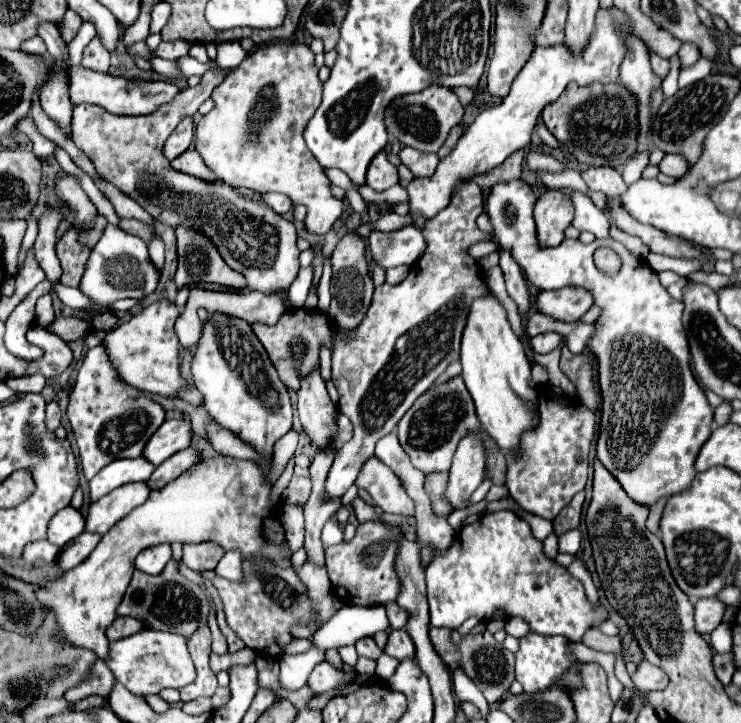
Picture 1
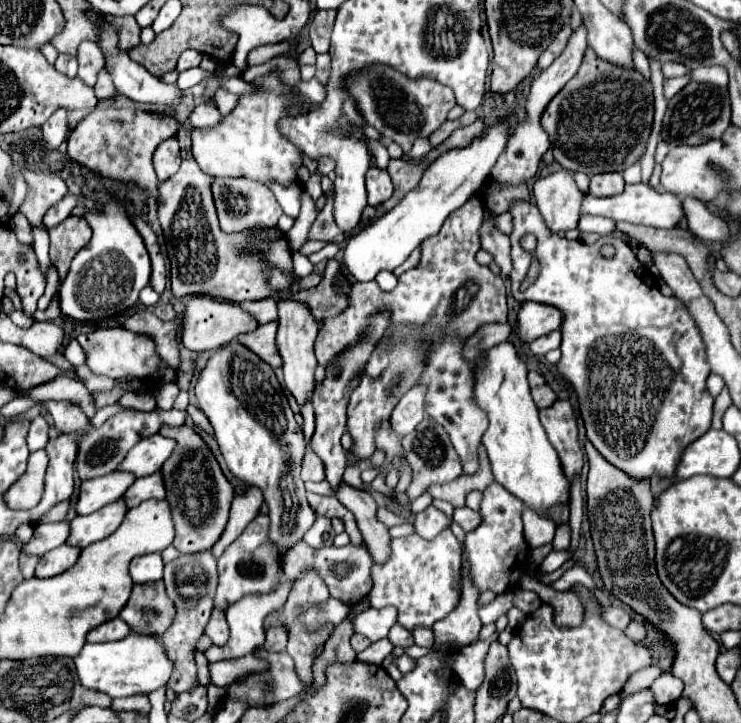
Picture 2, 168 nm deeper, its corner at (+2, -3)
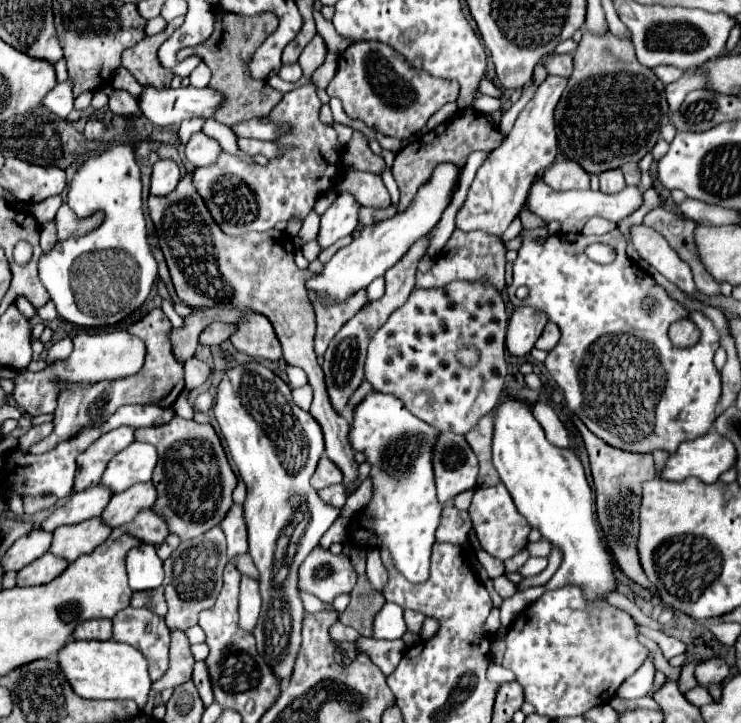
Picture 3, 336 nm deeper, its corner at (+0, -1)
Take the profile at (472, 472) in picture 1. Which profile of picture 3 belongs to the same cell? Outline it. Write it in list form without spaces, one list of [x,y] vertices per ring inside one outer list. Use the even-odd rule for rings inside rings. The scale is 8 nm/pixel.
[[[452,281],[438,289],[414,289],[408,301],[398,307],[390,319],[376,331],[370,339],[368,359],[366,359],[366,379],[376,391],[396,395],[402,399],[418,419],[434,425],[436,429],[452,431],[458,435],[468,433],[480,417],[490,413],[504,389],[506,381],[506,355],[504,355],[504,335],[506,335],[508,315],[506,303],[494,285],[484,281]],[[464,345],[474,345],[480,349],[480,363],[472,369],[462,367],[456,361],[456,351]]]

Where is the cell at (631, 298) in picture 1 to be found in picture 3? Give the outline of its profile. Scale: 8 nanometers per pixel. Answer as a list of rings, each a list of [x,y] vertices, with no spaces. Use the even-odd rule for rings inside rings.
[[[544,227],[522,231],[522,237],[524,241],[514,261],[514,283],[508,287],[508,297],[516,307],[528,305],[544,311],[548,319],[560,327],[562,337],[548,353],[544,365],[562,389],[566,405],[572,409],[572,413],[578,415],[596,437],[602,437],[608,445],[632,453],[650,453],[656,449],[674,453],[682,441],[708,433],[714,425],[716,403],[722,393],[720,371],[714,365],[714,353],[720,347],[720,333],[714,323],[702,311],[686,309],[682,303],[672,299],[652,279],[652,275],[642,273],[642,269],[626,257],[626,239],[618,229],[602,237],[586,237],[582,233],[548,235]],[[598,241],[614,247],[616,251],[616,259],[610,265],[600,265],[586,257],[584,249]],[[520,285],[530,289],[530,295],[524,301],[514,295]],[[644,297],[656,299],[652,313],[642,309]],[[680,319],[690,319],[698,327],[700,339],[696,345],[678,349],[670,343],[668,327]]]

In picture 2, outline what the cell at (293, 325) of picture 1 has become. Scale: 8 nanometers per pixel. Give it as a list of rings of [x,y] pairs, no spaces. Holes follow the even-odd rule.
[[[270,321],[270,323],[260,325],[252,333],[238,335],[238,341],[248,345],[250,351],[254,351],[260,359],[264,359],[272,369],[282,367],[282,357],[276,347],[276,327],[278,327],[278,323]]]

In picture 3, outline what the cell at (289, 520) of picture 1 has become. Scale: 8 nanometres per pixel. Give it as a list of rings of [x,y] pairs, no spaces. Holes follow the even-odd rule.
[[[316,547],[300,565],[300,591],[322,601],[334,601],[338,593],[350,593],[356,585],[356,571],[348,557],[332,555]]]

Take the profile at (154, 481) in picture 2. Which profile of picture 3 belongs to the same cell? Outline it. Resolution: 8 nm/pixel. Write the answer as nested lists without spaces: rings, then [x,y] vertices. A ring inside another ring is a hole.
[[[150,481],[142,483],[142,485],[134,485],[134,487],[126,489],[124,493],[114,495],[108,501],[108,505],[106,505],[106,509],[102,511],[100,517],[112,529],[126,525],[142,509],[150,509],[150,505],[154,505],[154,497],[156,497],[156,493],[154,493],[154,485]]]

